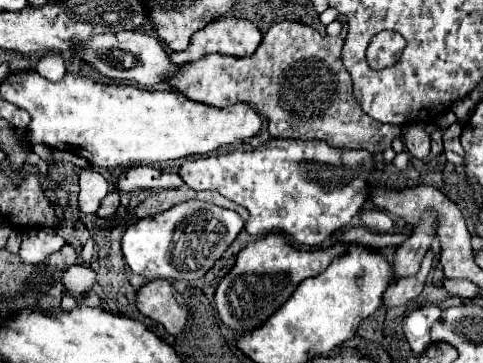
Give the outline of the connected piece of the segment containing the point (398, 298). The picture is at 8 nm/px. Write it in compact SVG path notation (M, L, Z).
M429 251L421 263L421 269L415 277L403 277L399 281L395 281L393 285L387 287L385 295L383 295L383 303L381 307L383 309L389 309L391 305L405 305L407 301L415 299L421 291L423 291L423 283L427 279L427 273L431 269L431 263L433 263L433 253Z

